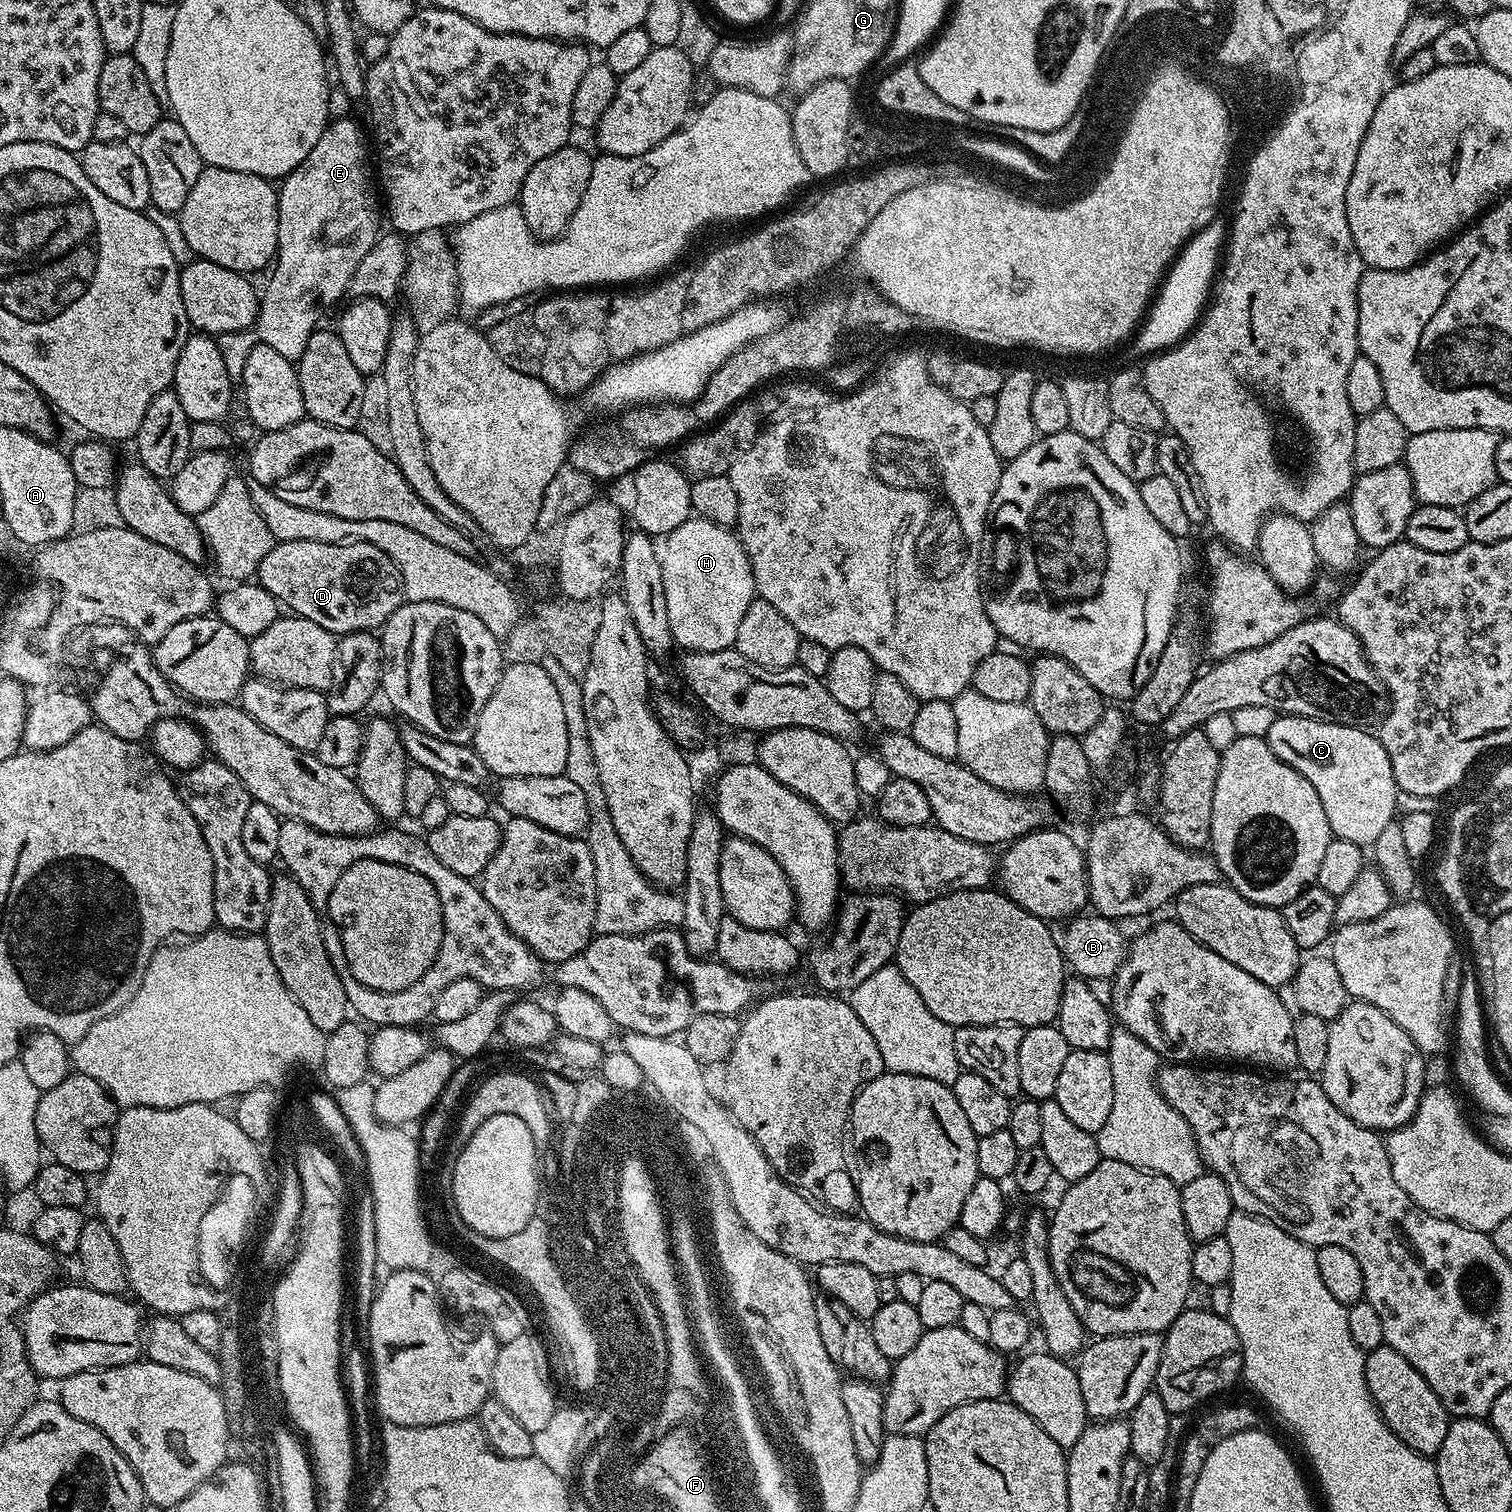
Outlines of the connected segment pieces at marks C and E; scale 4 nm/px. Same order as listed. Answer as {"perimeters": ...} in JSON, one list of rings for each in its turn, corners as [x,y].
{"perimeters":[[[[1280,714],[1270,726],[1266,739],[1270,750],[1274,750],[1282,762],[1298,770],[1298,774],[1318,790],[1322,810],[1326,810],[1326,822],[1330,822],[1335,839],[1371,846],[1378,834],[1393,823],[1398,797],[1394,770],[1390,770],[1390,758],[1382,742],[1371,731]]],[[[337,117],[333,119],[327,128],[324,129],[322,137],[318,138],[318,142],[314,144],[314,149],[310,150],[310,154],[291,172],[290,175],[283,179],[281,186],[279,187],[277,196],[279,198],[279,210],[278,210],[278,238],[279,246],[277,248],[276,263],[271,269],[272,276],[264,290],[262,290],[260,296],[260,306],[256,315],[256,322],[254,325],[254,333],[256,337],[252,337],[253,331],[248,329],[246,331],[226,331],[221,332],[215,337],[218,350],[221,351],[222,360],[226,365],[226,372],[230,377],[230,382],[234,386],[238,386],[242,380],[242,372],[245,370],[245,360],[249,357],[250,350],[256,343],[266,344],[270,346],[272,350],[277,350],[278,354],[281,354],[287,360],[296,362],[306,350],[306,344],[312,336],[313,332],[317,329],[317,324],[322,314],[332,305],[334,305],[344,294],[347,293],[349,286],[352,283],[352,279],[356,274],[358,263],[362,262],[362,258],[369,253],[369,250],[373,248],[377,240],[380,237],[380,216],[382,220],[382,212],[378,210],[376,204],[376,196],[378,200],[378,194],[376,186],[372,177],[370,178],[370,170],[368,168],[368,156],[366,154],[366,142],[362,134],[361,128],[352,120],[353,117]]]]}

